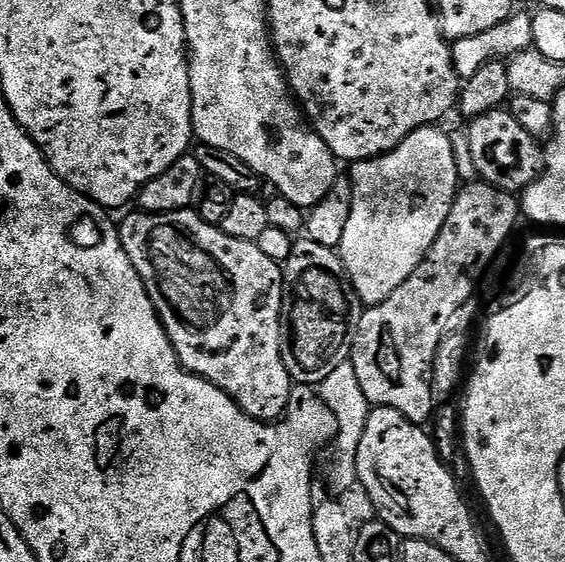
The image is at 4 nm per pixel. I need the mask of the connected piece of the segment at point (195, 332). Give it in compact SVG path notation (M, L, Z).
M194 209L170 210L164 214L134 213L129 215L124 222L120 221L118 223L121 244L133 264L133 268L137 268L137 276L141 276L148 296L153 300L155 311L159 313L159 318L163 321L163 326L167 330L167 335L177 352L183 369L197 375L199 378L209 380L217 388L224 390L250 418L255 418L259 422L273 422L282 418L287 412L293 383L289 372L285 368L285 360L283 359L283 348L285 345L285 295L283 292L283 272L280 263L269 260L269 256L265 256L265 252L261 252L258 242L246 242L245 240L237 240L233 236L229 236L220 227L201 220L201 216L196 214Z

